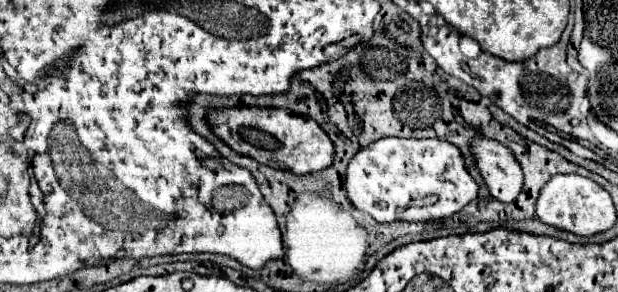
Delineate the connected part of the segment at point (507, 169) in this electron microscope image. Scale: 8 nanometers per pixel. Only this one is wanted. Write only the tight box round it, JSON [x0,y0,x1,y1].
[473,136,523,202]

